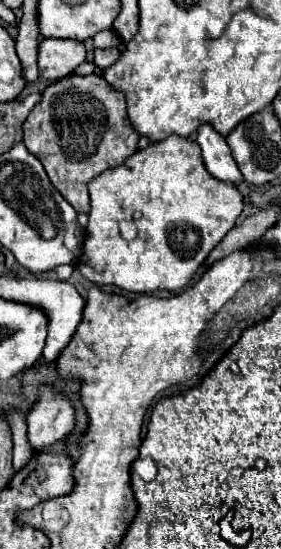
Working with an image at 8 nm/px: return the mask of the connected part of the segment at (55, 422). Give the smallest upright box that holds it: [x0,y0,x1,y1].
[28,387,74,451]

